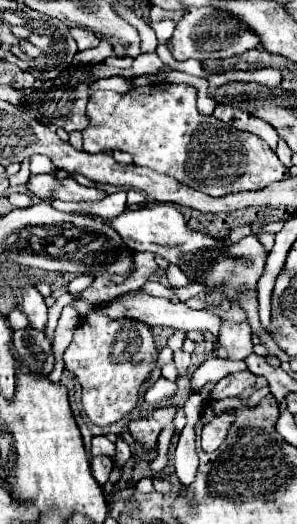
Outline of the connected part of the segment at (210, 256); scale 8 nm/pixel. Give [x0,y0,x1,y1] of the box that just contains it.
[109,204,267,302]

